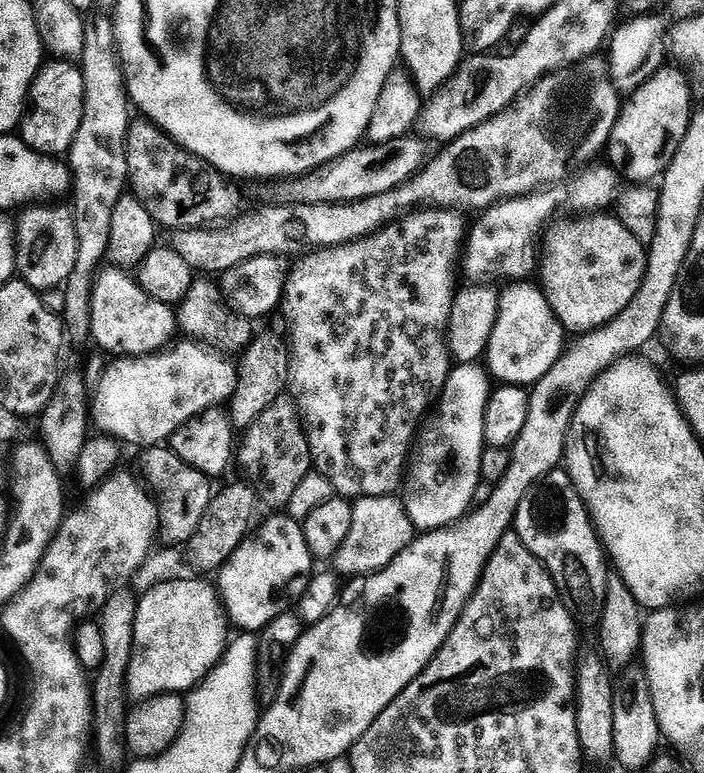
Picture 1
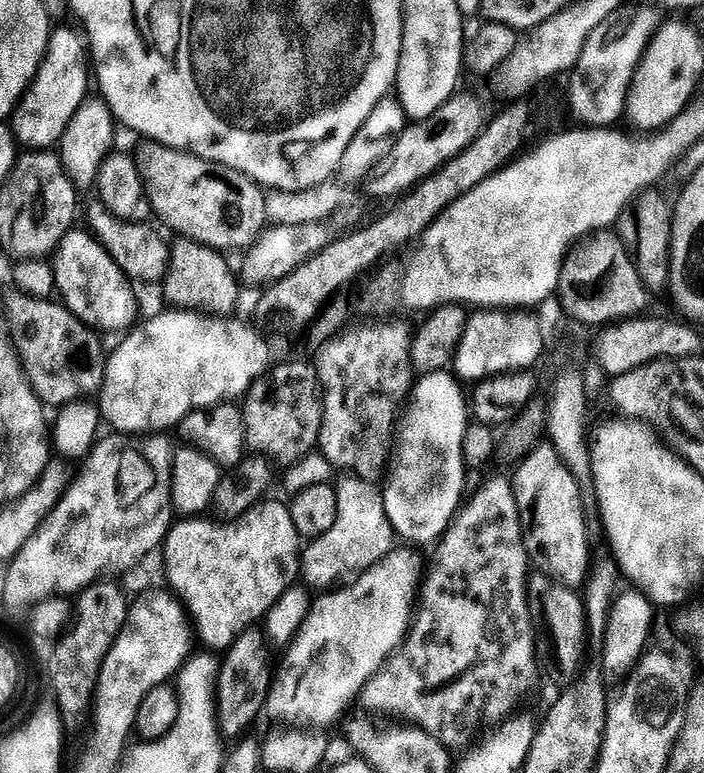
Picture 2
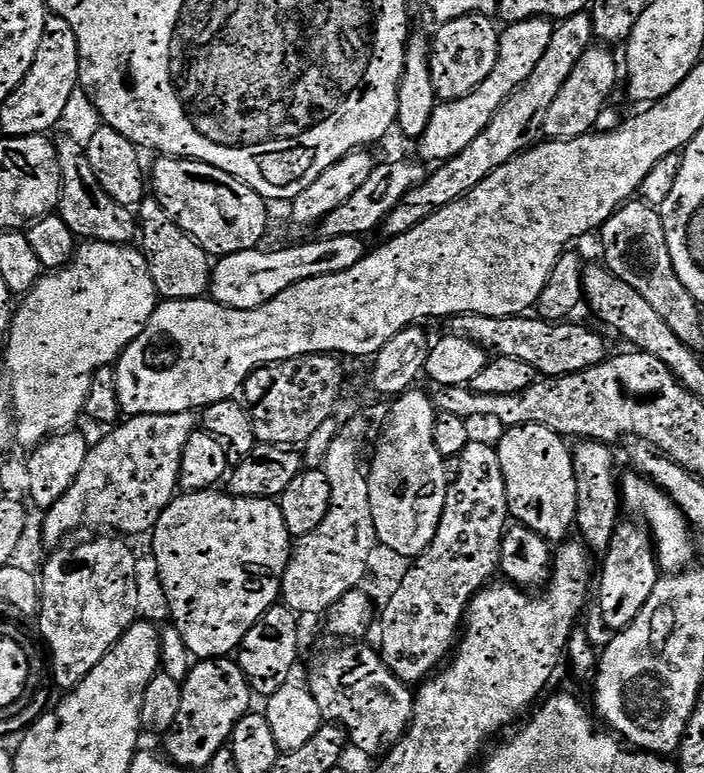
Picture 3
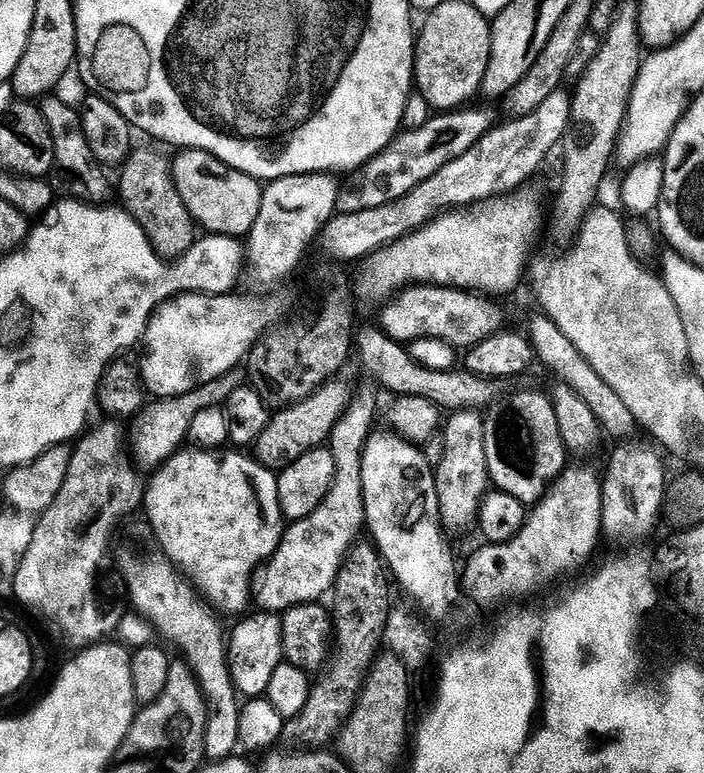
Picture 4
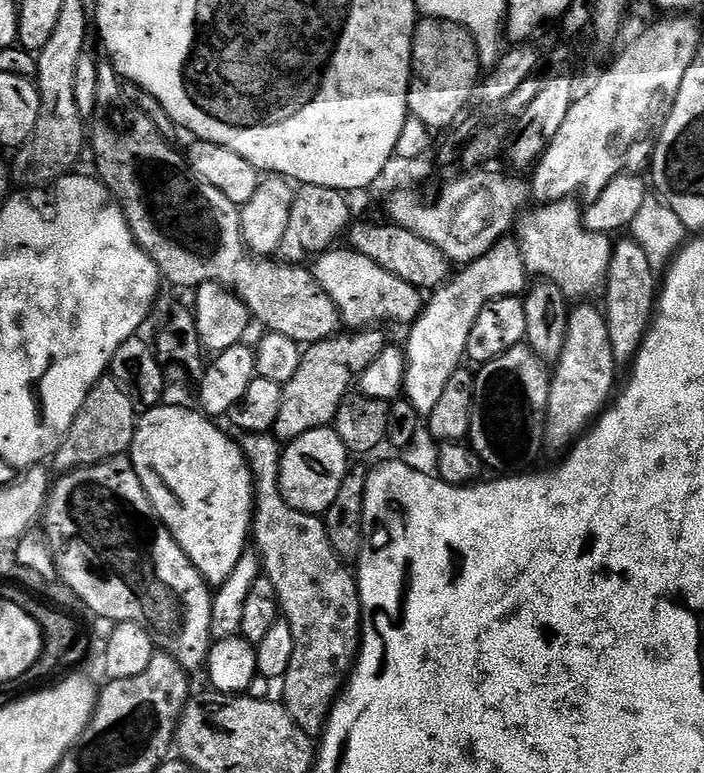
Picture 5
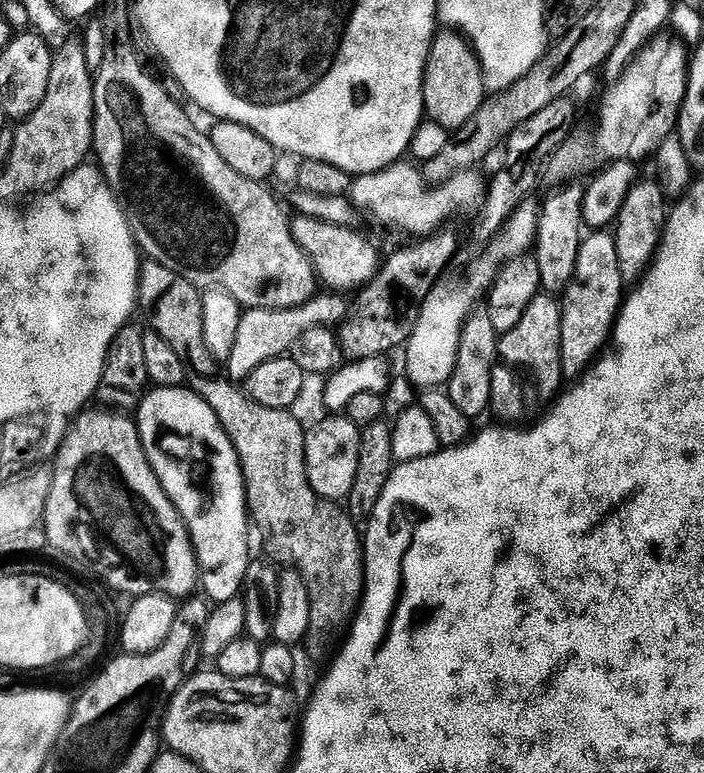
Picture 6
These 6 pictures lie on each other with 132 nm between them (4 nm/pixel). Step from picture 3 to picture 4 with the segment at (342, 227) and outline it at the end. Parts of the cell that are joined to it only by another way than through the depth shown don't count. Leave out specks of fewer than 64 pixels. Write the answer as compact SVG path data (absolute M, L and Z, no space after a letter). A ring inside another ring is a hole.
M472 107L433 115L421 129L401 131L388 147L355 173L356 181L341 191L339 211L349 216L358 210L374 210L374 206L398 202L398 198L406 198L410 190L422 186L426 178L434 178L442 166L466 154L498 123L498 117L490 109Z

